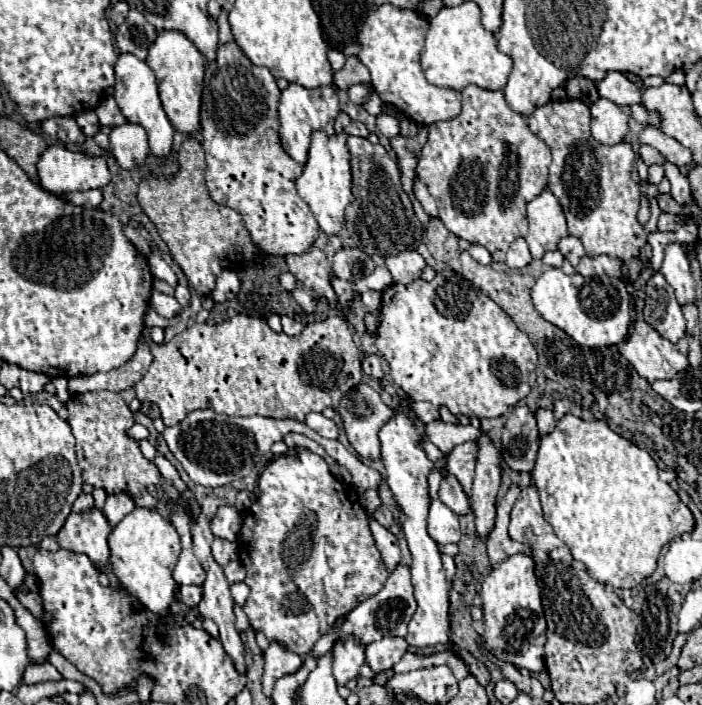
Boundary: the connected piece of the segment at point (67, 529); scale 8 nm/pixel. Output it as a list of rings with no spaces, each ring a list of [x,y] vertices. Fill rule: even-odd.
[[[92,507],[84,513],[70,513],[64,527],[58,533],[58,543],[64,549],[84,553],[96,567],[108,565],[108,535],[112,525],[106,521],[106,515]]]

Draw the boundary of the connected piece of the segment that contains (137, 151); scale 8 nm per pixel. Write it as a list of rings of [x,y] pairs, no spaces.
[[[126,121],[120,127],[114,127],[110,133],[110,151],[116,157],[120,167],[124,167],[124,169],[136,167],[150,153],[146,129],[142,129],[142,125],[138,125],[138,123],[130,123],[130,121]]]

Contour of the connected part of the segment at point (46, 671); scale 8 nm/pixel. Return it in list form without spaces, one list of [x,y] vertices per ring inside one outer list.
[[[34,663],[34,665],[28,665],[24,671],[24,683],[28,685],[42,683],[42,681],[56,681],[56,679],[62,679],[62,675],[50,663]]]

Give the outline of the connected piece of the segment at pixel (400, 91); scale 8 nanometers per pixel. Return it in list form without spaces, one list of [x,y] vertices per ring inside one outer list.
[[[392,5],[370,7],[368,17],[358,35],[360,53],[356,55],[372,75],[374,91],[384,103],[404,111],[418,125],[432,125],[460,115],[460,93],[448,87],[436,87],[422,73],[422,49],[426,39],[428,19],[418,11],[402,11]]]

